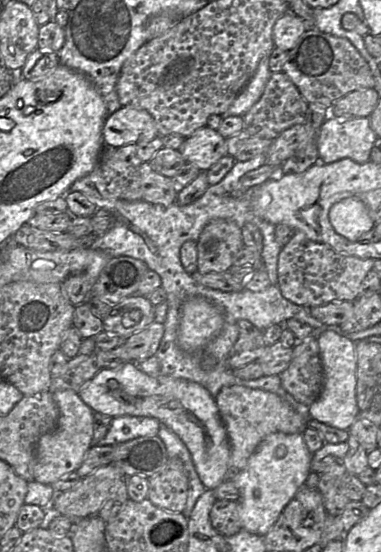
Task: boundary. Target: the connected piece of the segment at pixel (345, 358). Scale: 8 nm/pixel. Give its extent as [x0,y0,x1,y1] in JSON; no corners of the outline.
[309,329,359,430]

